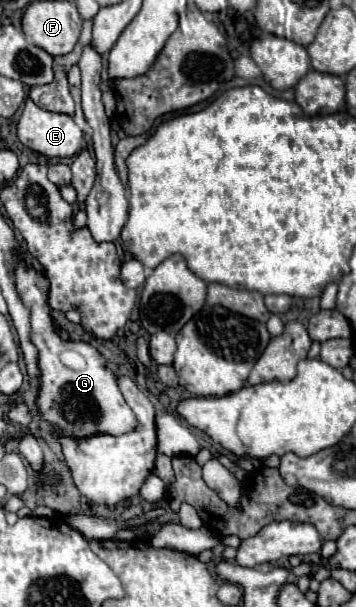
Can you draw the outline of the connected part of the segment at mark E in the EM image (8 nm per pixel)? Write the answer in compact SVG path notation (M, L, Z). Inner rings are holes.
M26 99L24 111L20 115L20 121L18 121L18 139L28 149L32 149L32 151L36 151L36 153L40 153L44 157L50 157L50 159L68 159L68 157L74 157L82 149L82 143L84 143L84 135L82 135L80 127L74 123L72 117L40 109L40 107L34 105L32 99Z

